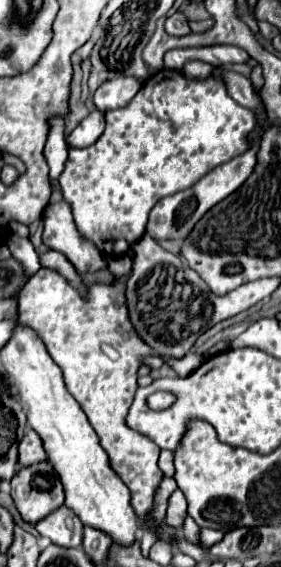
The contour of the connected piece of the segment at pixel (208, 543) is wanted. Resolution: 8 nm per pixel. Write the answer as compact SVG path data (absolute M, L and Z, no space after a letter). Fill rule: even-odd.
M202 529L202 533L200 533L200 541L204 547L212 547L222 537L224 537L224 531L216 531L216 529Z

